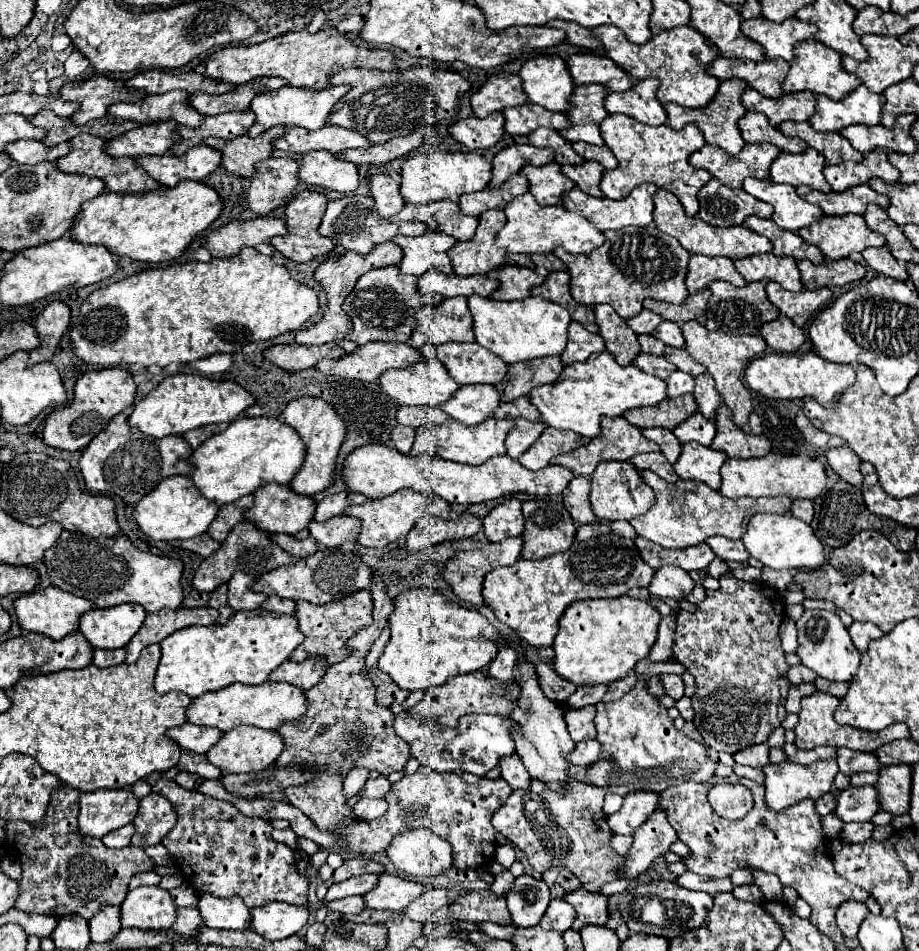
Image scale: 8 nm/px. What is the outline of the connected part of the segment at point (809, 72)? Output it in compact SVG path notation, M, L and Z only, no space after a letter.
M809 39L801 45L797 45L797 59L791 63L789 75L785 79L785 93L793 93L793 91L813 91L813 93L821 93L827 95L831 99L843 99L847 97L849 91L857 89L861 85L861 79L857 75L851 75L843 69L841 65L841 53L835 51L833 47Z

